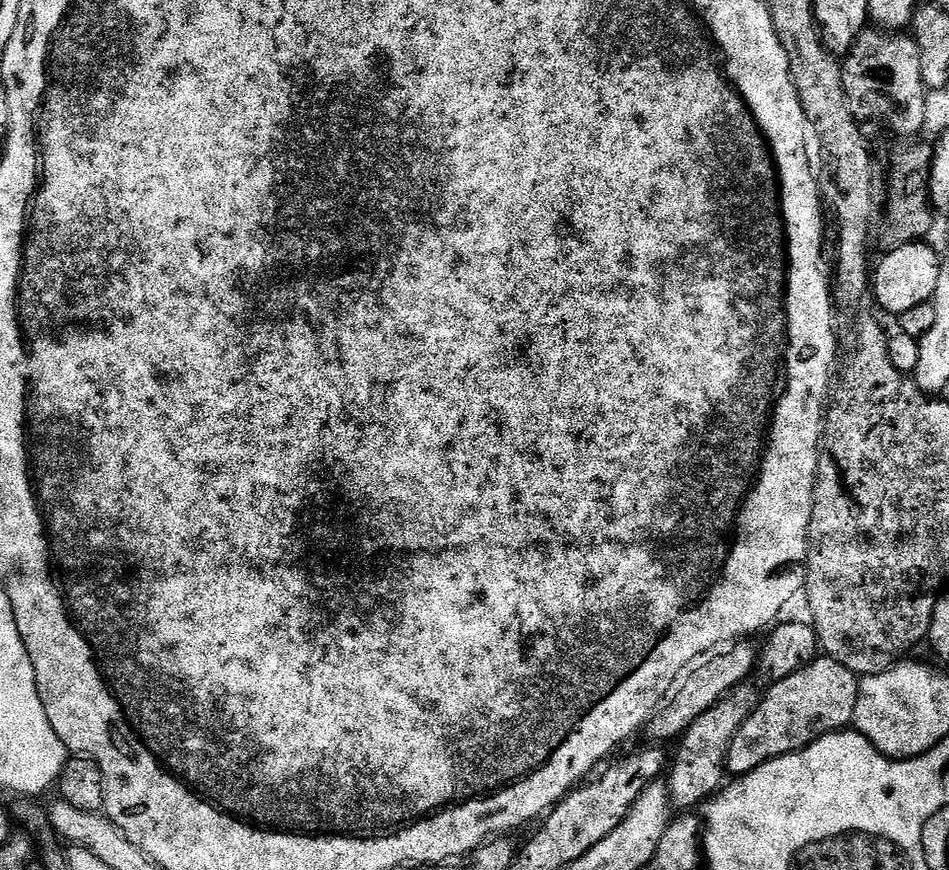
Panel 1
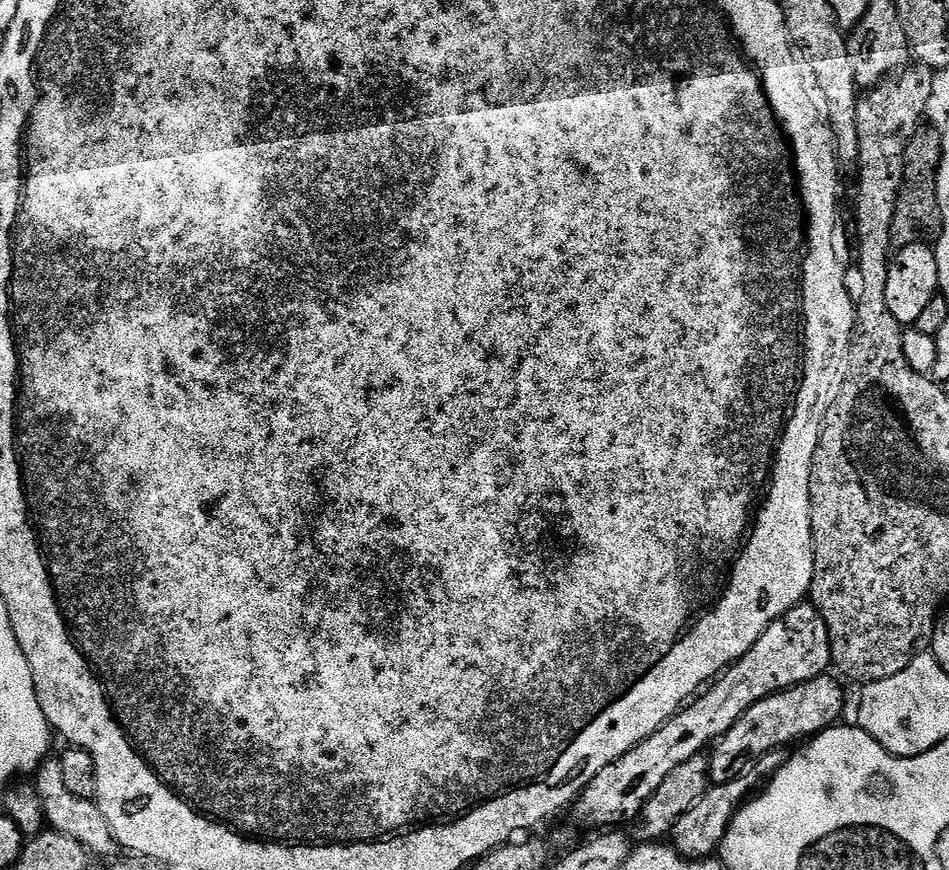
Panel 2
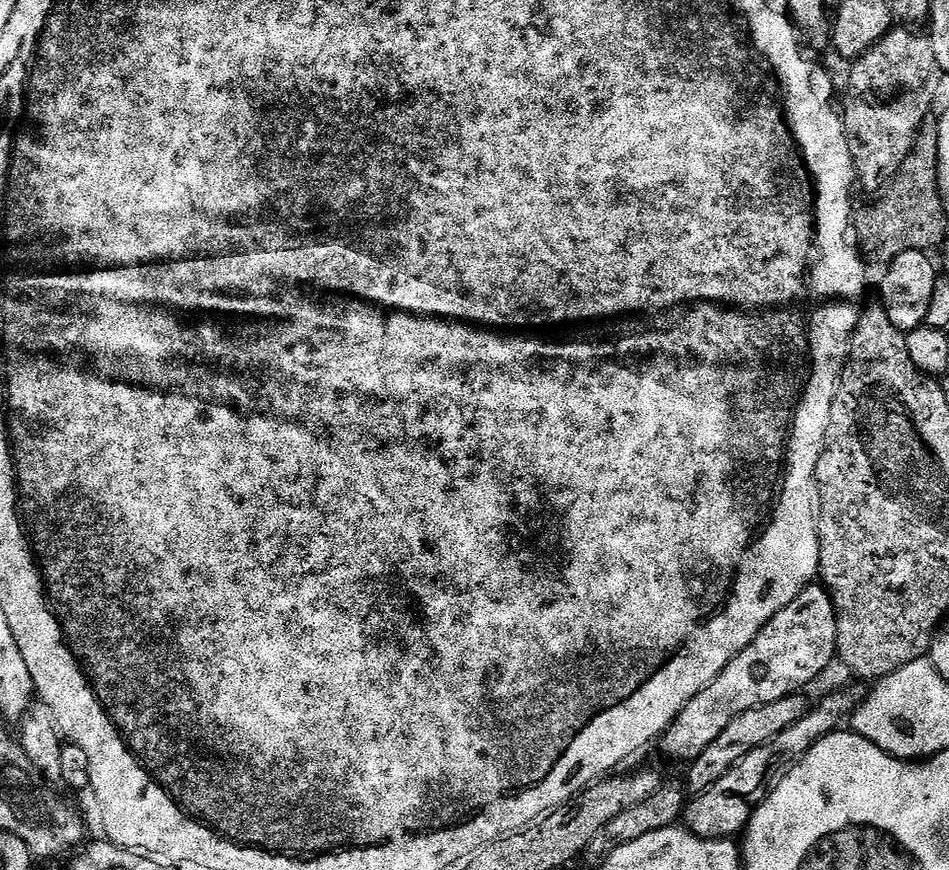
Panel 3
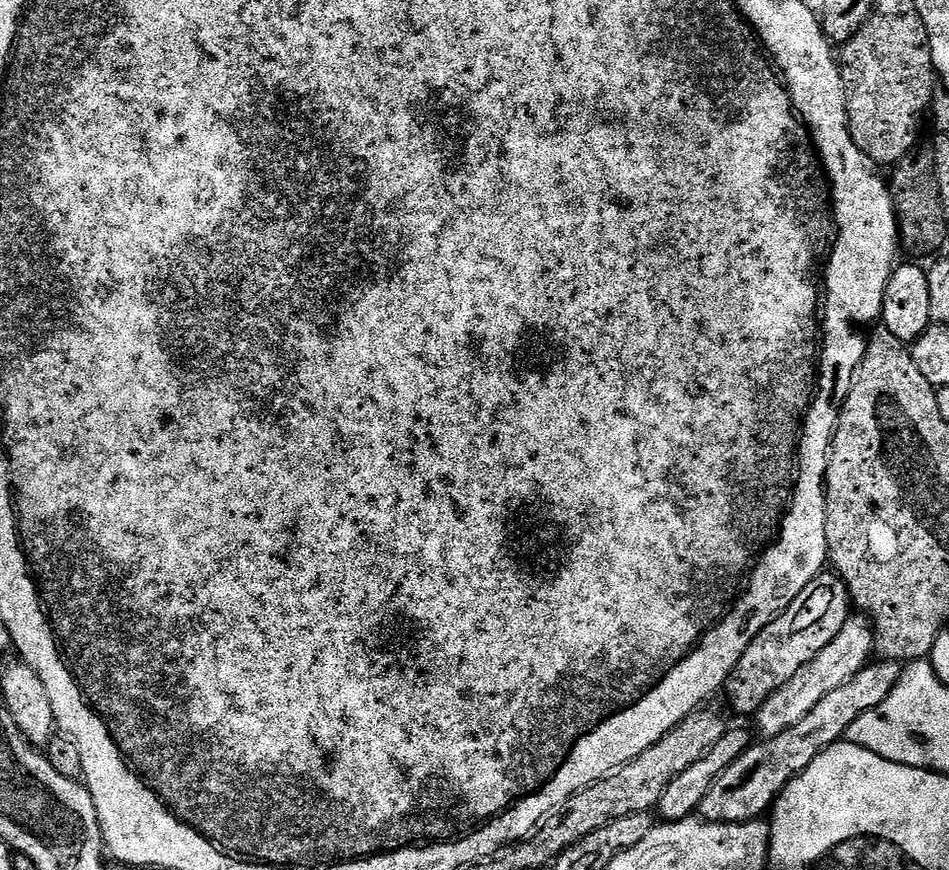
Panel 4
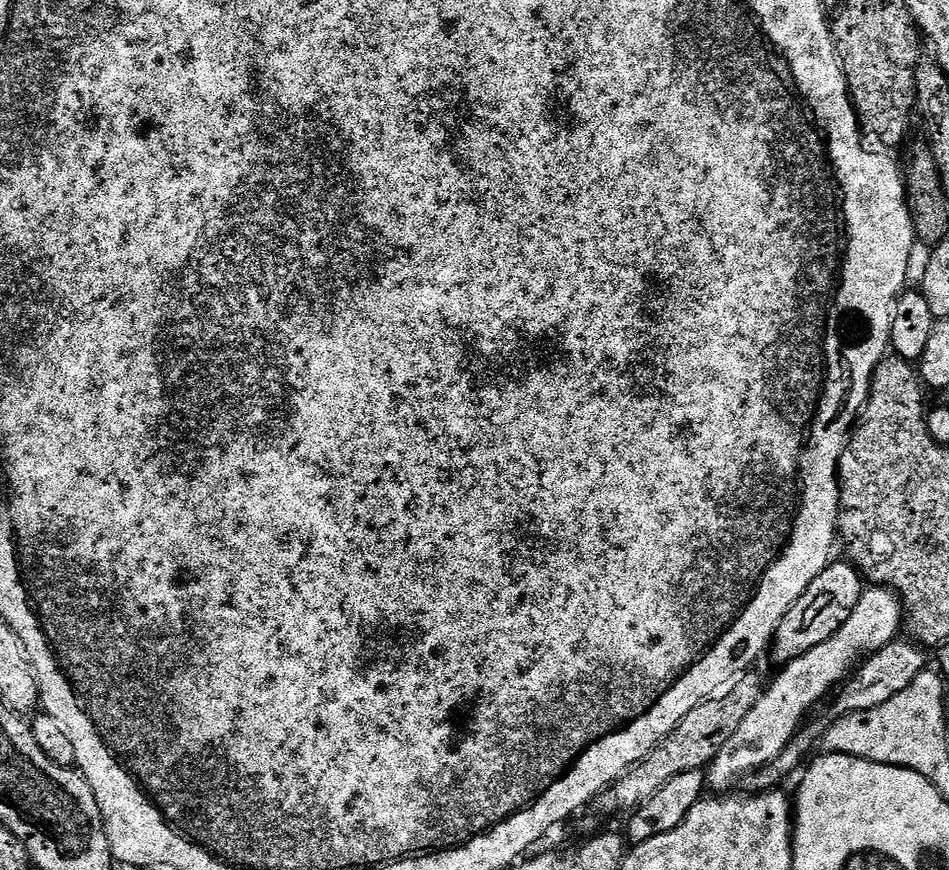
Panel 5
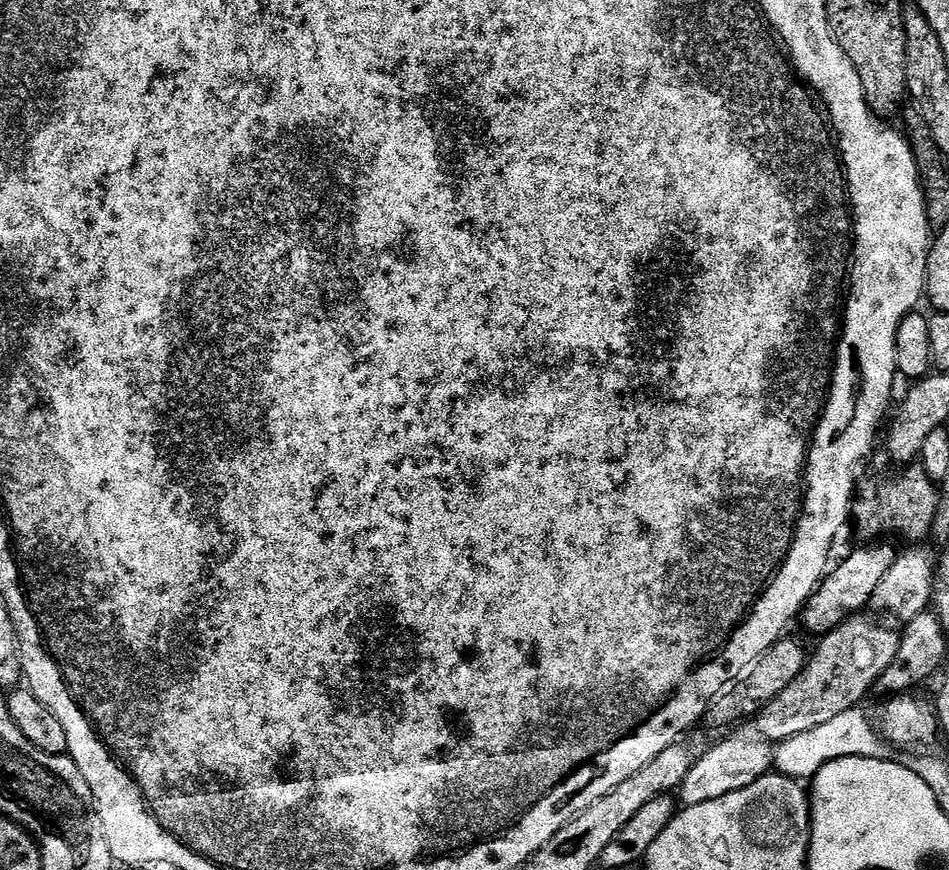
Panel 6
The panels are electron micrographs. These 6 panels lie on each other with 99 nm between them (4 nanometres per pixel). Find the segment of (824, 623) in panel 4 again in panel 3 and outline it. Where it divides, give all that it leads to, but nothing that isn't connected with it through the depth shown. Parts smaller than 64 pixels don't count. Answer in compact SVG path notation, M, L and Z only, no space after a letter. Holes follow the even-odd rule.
M823 586L805 587L803 592L797 592L790 606L770 618L770 622L756 635L754 642L750 642L750 646L740 649L740 653L728 663L726 670L722 670L722 674L718 674L718 678L714 678L714 682L710 682L706 690L692 696L690 702L684 704L684 709L676 713L676 719L669 723L664 735L660 737L658 747L672 760L696 760L698 754L702 754L702 750L706 750L706 746L710 746L710 742L714 742L714 738L718 738L718 734L722 734L722 730L726 730L726 726L730 726L730 722L738 718L738 714L746 714L746 710L754 710L758 706L766 706L787 696L803 693L804 687L814 683L831 666L832 660L834 664L837 659L837 638L836 611L828 589Z

